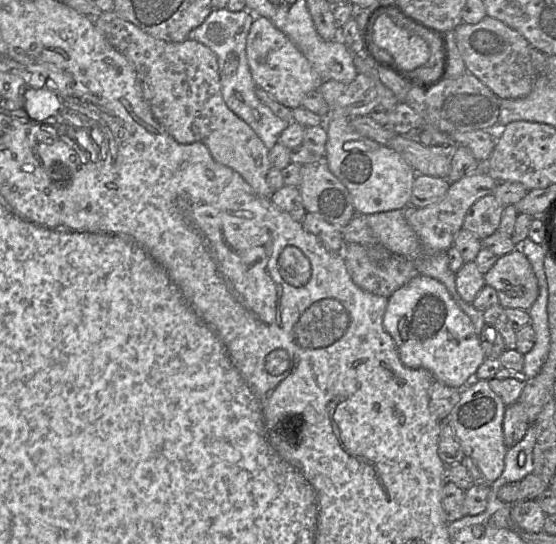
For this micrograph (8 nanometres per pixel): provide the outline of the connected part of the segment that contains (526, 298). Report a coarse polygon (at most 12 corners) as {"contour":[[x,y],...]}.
{"contour":[[519,248],[499,257],[484,281],[504,308],[529,310],[539,294]]}

